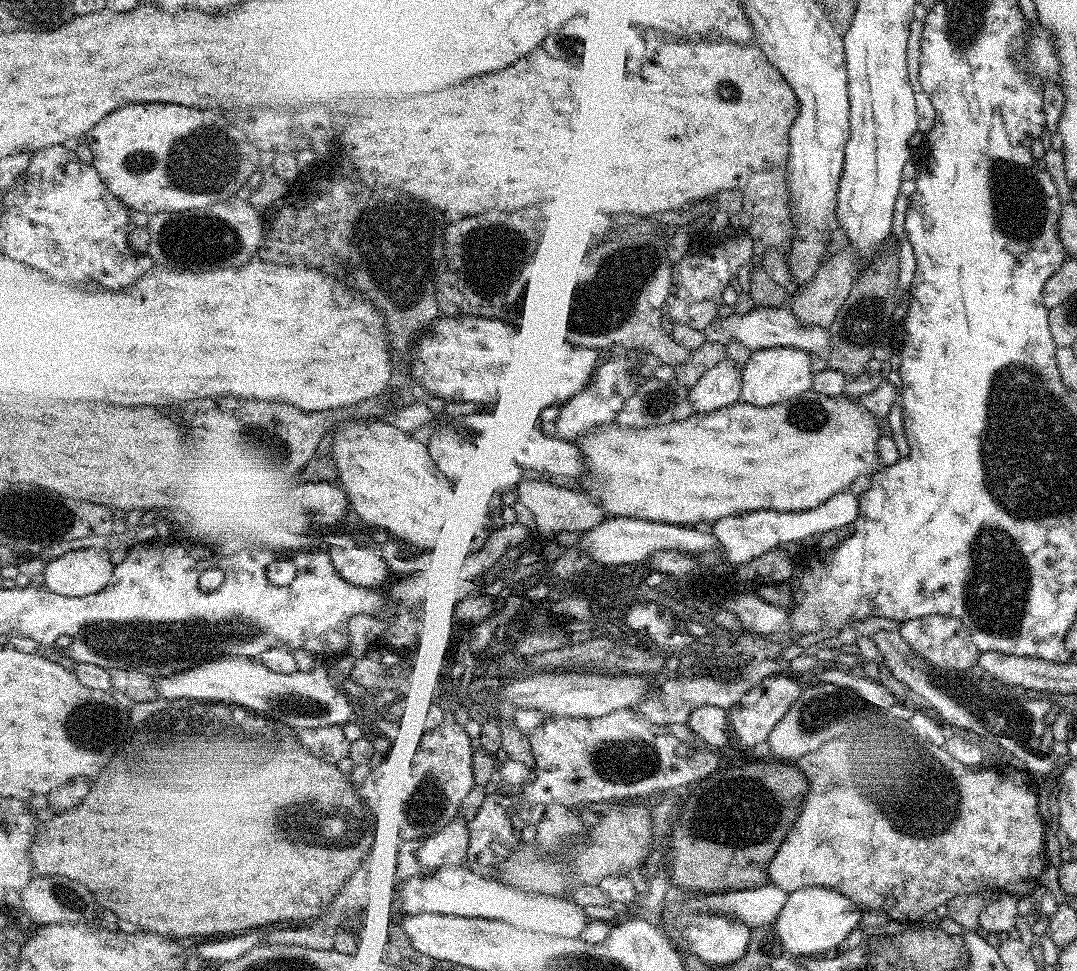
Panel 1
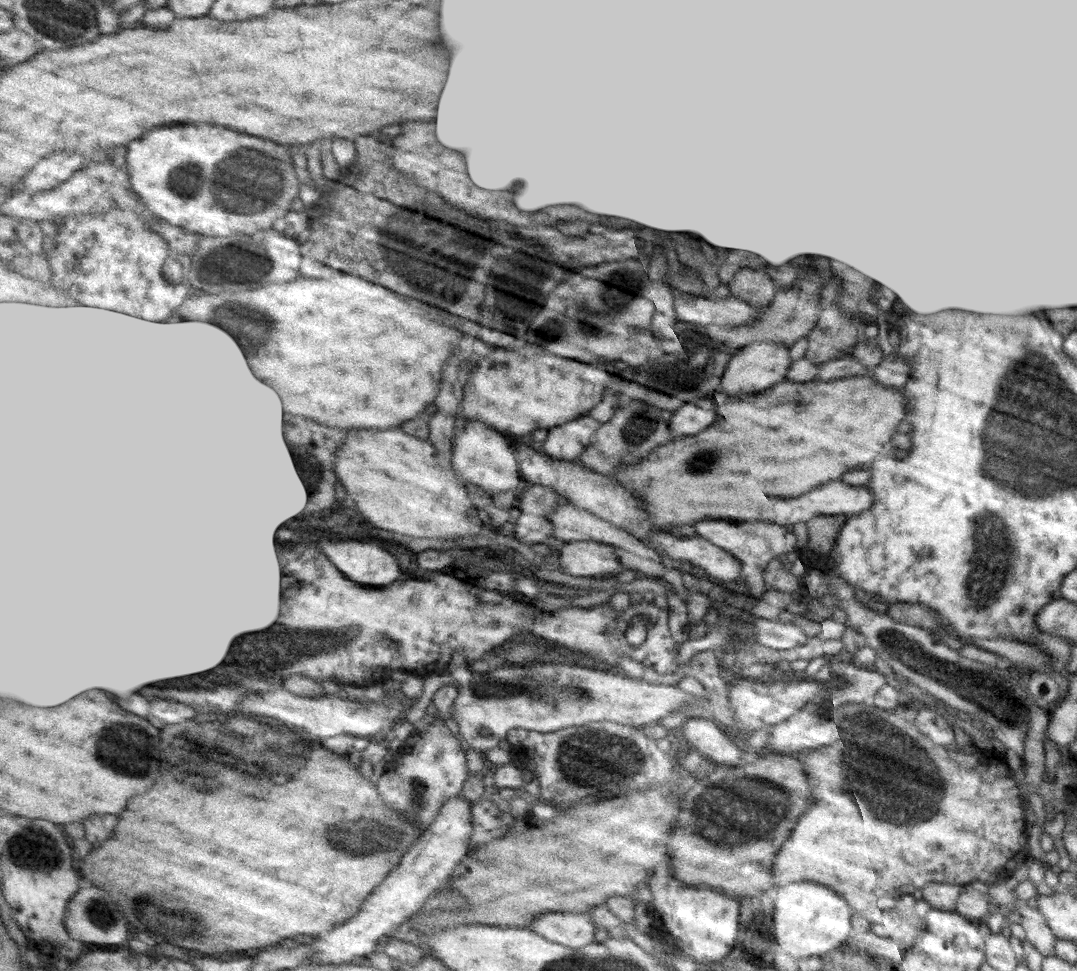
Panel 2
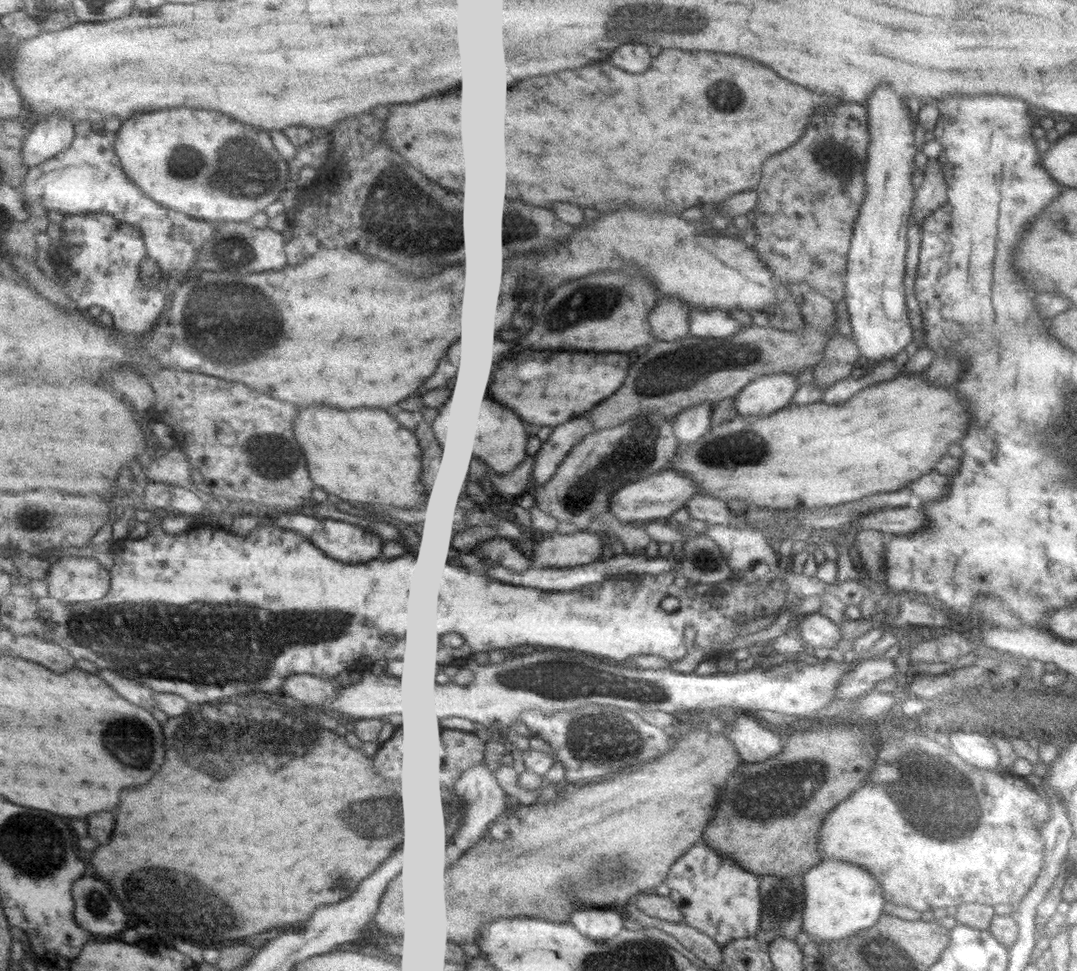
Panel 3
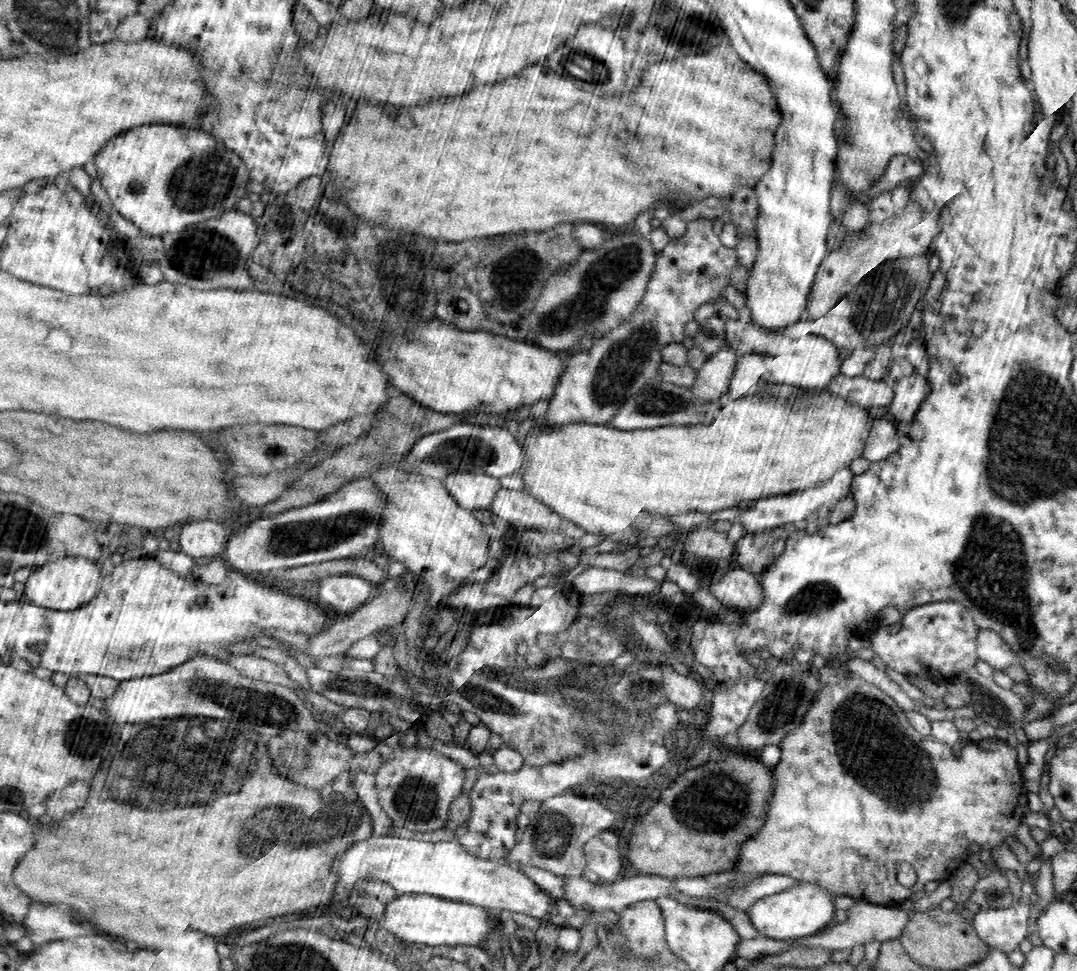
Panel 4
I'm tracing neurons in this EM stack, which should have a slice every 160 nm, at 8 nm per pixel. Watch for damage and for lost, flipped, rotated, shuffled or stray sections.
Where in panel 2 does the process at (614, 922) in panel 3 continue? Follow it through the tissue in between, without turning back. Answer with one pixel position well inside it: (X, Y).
(571, 930)

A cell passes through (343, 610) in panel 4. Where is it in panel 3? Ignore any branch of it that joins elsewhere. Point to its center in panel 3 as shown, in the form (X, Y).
(353, 544)

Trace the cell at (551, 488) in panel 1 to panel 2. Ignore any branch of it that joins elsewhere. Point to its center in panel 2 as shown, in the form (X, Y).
(571, 524)

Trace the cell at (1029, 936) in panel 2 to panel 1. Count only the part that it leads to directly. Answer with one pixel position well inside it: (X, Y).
(1063, 927)

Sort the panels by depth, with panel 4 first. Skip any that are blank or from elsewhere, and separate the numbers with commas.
4, 1, 2, 3

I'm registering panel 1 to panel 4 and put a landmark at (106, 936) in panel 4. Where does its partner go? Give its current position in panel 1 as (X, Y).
(95, 916)

